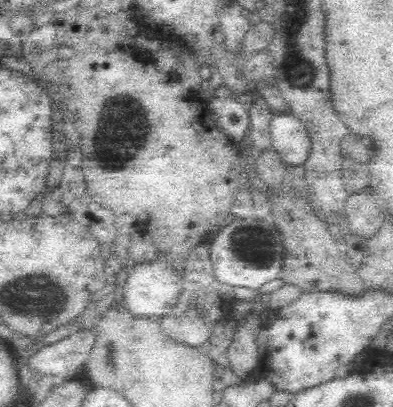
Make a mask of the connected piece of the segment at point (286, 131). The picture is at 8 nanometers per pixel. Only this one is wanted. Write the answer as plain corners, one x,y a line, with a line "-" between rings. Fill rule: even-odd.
275,114
270,126
272,148
279,154
281,161
294,169
309,159
312,143
307,128
292,114

